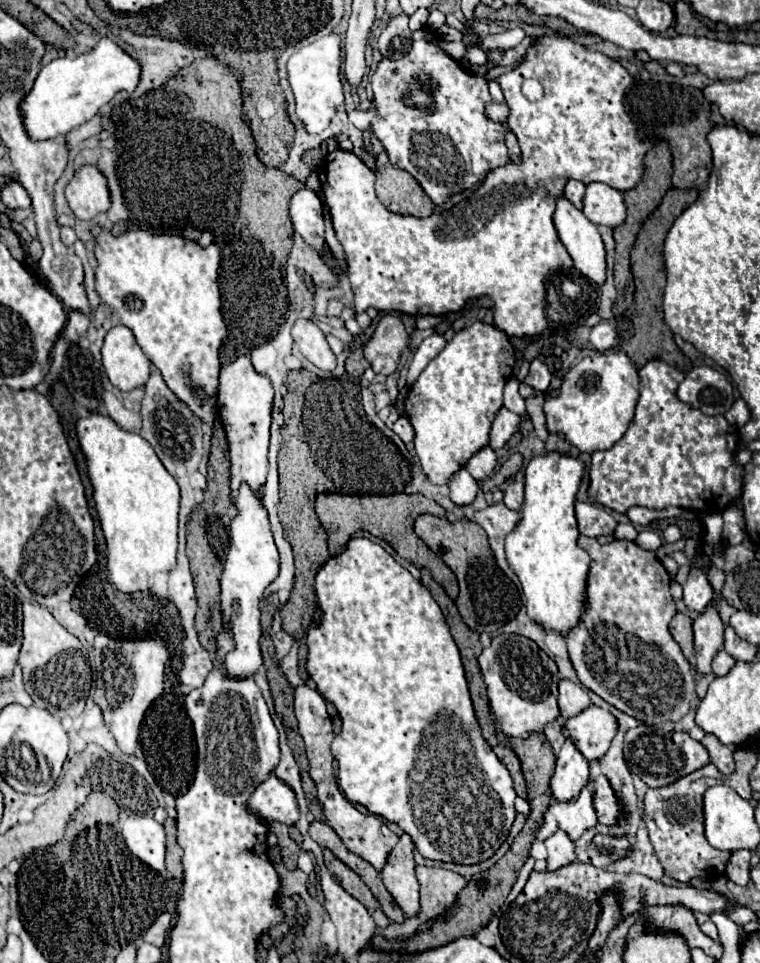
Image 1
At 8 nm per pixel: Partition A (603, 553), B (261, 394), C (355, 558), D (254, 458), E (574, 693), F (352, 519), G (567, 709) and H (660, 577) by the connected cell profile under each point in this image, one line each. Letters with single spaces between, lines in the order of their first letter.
A H
B D
C
E G
F

